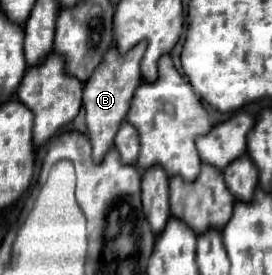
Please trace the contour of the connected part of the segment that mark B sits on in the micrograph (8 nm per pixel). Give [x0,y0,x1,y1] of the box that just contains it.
[83,43,145,163]

